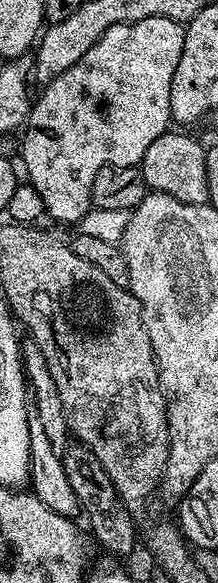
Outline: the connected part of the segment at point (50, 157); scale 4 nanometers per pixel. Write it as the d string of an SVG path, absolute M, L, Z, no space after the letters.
M153 16L145 20L117 24L113 28L106 30L95 41L93 48L89 48L89 52L85 52L85 56L81 56L71 68L65 72L61 72L52 82L46 83L40 89L43 90L40 94L38 91L37 97L34 99L31 107L29 125L26 127L26 130L28 129L27 135L23 138L23 166L27 169L26 181L34 186L35 191L41 196L44 211L48 215L52 214L59 222L79 223L87 215L87 211L92 209L91 189L93 188L93 176L97 176L97 172L101 172L101 168L105 168L106 166L139 166L142 163L145 152L149 148L149 144L153 144L153 140L157 140L157 136L168 133L170 126L167 125L172 125L173 122L171 116L173 72L177 72L177 60L181 60L181 48L184 44L184 23L175 22L171 18Z

